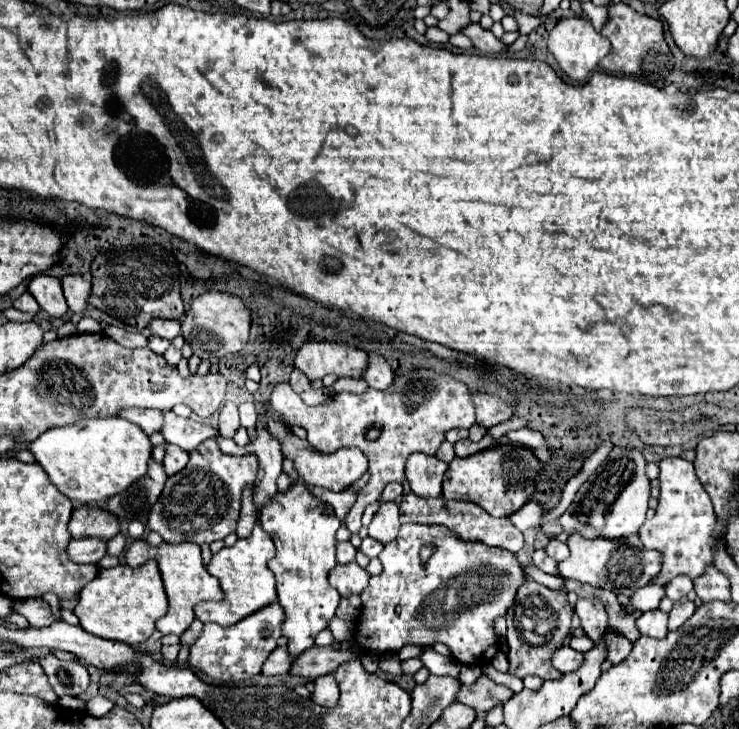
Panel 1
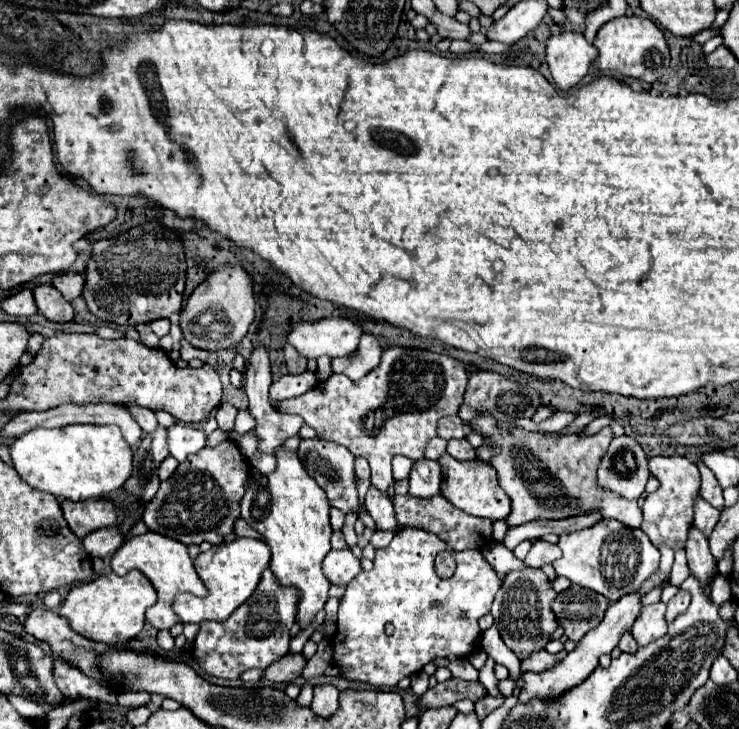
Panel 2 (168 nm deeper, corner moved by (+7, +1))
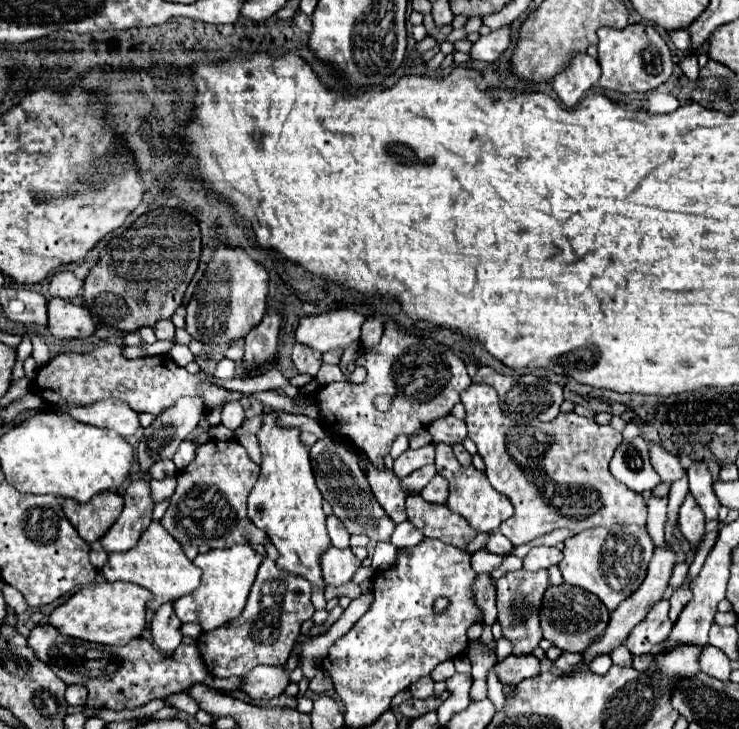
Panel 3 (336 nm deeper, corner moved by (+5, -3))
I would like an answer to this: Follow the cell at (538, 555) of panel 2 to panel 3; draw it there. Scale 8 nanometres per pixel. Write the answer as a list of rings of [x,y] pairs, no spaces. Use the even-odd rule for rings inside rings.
[[[538,546],[528,552],[524,558],[524,570],[540,570],[540,568],[550,568],[562,560],[562,552],[558,548],[548,548],[548,546]]]

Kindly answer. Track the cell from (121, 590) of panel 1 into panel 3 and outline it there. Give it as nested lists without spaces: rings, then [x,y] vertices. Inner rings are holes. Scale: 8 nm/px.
[[[104,582],[92,588],[78,590],[72,594],[62,606],[58,606],[48,622],[54,624],[62,634],[74,636],[86,642],[108,644],[108,646],[124,646],[134,638],[140,638],[146,626],[146,602],[152,600],[152,592],[126,584],[126,582]]]

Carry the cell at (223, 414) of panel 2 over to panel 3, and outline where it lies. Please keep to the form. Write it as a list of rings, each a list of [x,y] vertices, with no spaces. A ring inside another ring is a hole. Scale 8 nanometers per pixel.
[[[228,402],[222,408],[222,424],[230,430],[236,430],[244,420],[244,408],[240,406],[240,402]]]

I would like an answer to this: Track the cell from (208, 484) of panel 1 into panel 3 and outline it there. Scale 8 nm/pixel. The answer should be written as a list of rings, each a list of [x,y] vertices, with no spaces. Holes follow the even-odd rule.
[[[226,440],[226,442],[206,442],[198,448],[196,458],[192,460],[192,464],[188,464],[182,472],[178,472],[178,486],[174,496],[170,498],[170,504],[160,520],[160,524],[180,542],[180,544],[208,544],[210,548],[230,548],[232,544],[240,544],[240,542],[252,542],[252,544],[264,544],[268,542],[268,536],[254,528],[254,524],[250,524],[248,516],[246,516],[246,498],[250,494],[250,490],[254,488],[256,480],[258,480],[258,472],[260,466],[256,466],[246,450],[240,446],[240,442],[236,440]]]

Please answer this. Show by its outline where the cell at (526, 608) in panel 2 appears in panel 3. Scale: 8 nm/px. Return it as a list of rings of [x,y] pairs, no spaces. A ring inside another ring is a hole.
[[[518,570],[518,572],[508,572],[496,582],[496,592],[498,592],[498,622],[502,626],[504,638],[512,642],[512,654],[514,656],[524,656],[532,654],[534,648],[538,648],[542,640],[542,628],[540,628],[540,606],[544,592],[548,588],[548,572],[538,570],[538,572],[528,572],[528,570]]]

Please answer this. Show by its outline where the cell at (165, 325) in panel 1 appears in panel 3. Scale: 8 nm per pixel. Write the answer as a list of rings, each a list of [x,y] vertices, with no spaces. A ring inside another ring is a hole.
[[[160,320],[156,326],[154,326],[154,332],[156,332],[156,338],[158,340],[174,340],[174,324],[172,320]]]

